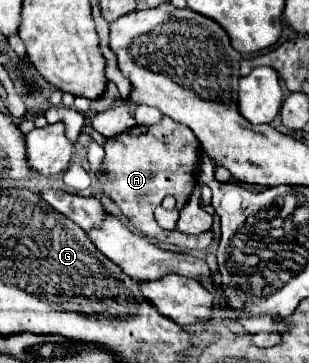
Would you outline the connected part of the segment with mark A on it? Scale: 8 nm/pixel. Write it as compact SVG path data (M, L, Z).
M163 118L155 126L133 126L105 142L103 170L95 174L103 194L107 194L129 220L129 224L159 242L163 242L163 230L155 222L153 210L165 196L189 198L195 186L195 166L199 160L199 140L191 128Z

